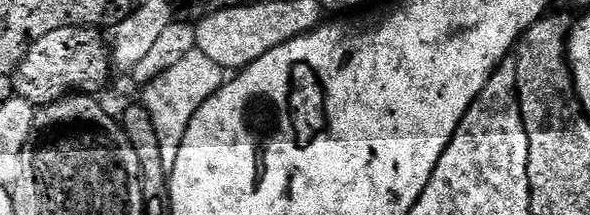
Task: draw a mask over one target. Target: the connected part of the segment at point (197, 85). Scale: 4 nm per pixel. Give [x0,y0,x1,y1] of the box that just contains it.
[140,46,223,170]

